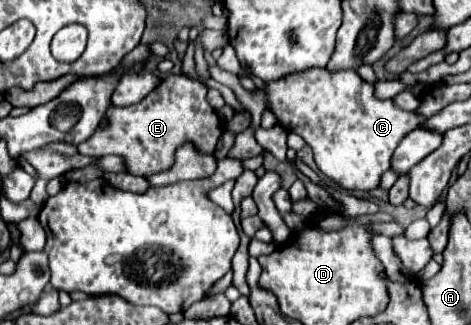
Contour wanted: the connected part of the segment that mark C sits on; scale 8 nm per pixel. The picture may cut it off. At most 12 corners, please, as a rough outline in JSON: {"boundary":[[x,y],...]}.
{"boundary":[[311,68],[244,90],[252,114],[228,156],[264,151],[270,106],[346,190],[374,190],[424,118],[376,100],[354,70]]}

